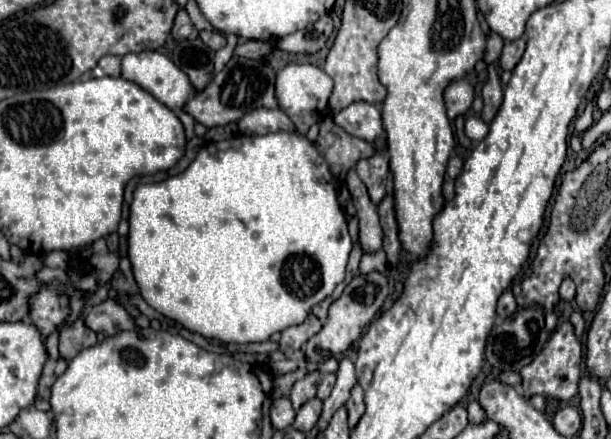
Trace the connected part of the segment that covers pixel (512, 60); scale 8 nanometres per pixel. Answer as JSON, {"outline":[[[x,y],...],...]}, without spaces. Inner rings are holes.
{"outline":[[[518,38],[518,40],[512,40],[512,42],[504,44],[502,58],[500,58],[502,70],[512,72],[512,66],[516,66],[516,62],[520,62],[520,54],[524,54],[524,42],[526,42],[526,38]]]}

